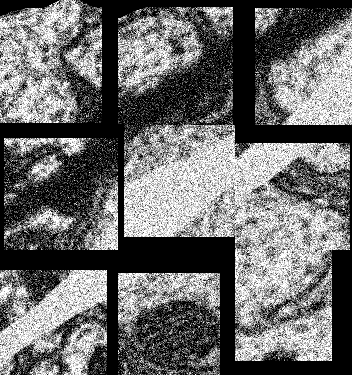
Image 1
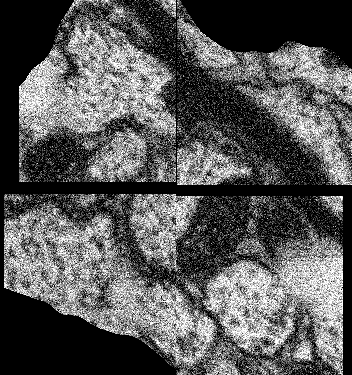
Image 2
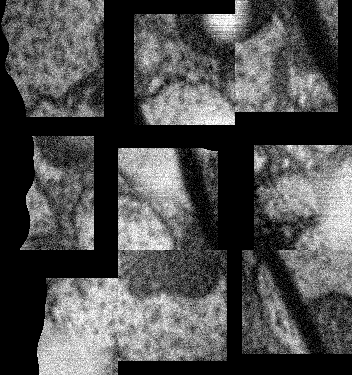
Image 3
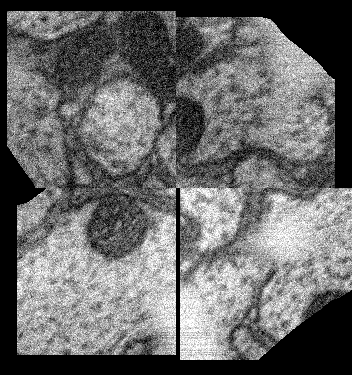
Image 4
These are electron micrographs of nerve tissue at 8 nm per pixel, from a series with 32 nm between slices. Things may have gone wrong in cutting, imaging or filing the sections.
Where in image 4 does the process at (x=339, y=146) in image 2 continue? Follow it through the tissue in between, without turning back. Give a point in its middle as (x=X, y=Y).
(x=109, y=275)

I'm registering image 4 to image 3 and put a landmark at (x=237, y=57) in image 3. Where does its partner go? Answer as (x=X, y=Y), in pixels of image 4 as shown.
(x=217, y=98)

